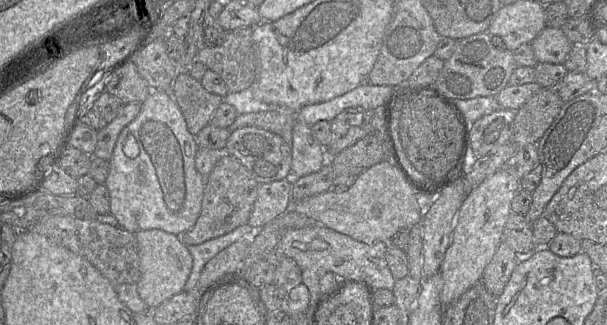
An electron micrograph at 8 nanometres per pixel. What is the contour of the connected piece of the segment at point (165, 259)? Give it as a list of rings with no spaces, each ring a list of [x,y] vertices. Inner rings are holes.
[[[141,230],[134,235],[138,246],[140,265],[137,291],[148,307],[155,308],[183,290],[192,269],[192,256],[180,237],[163,230]]]

